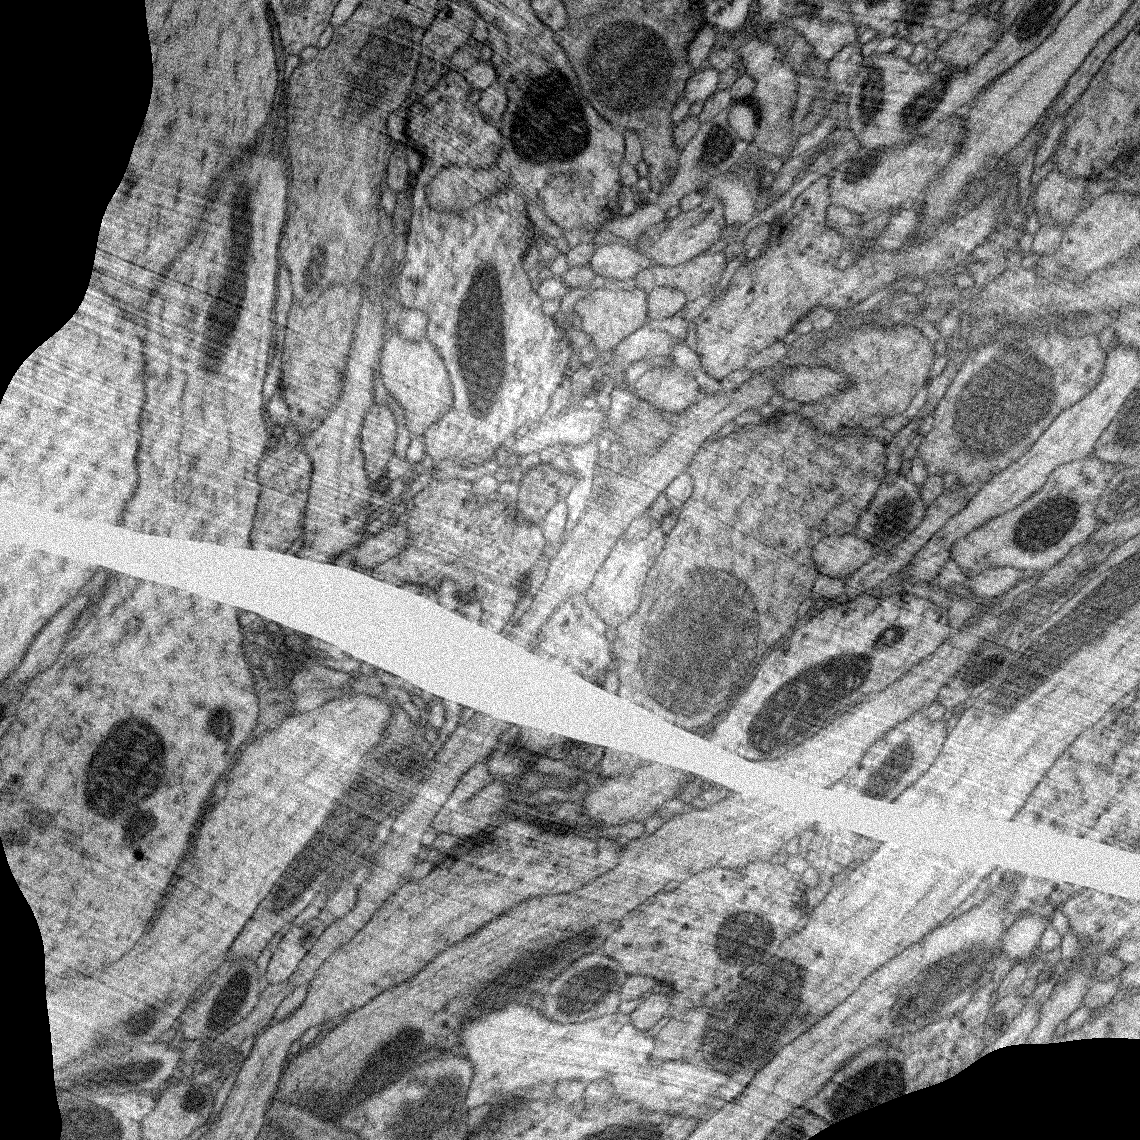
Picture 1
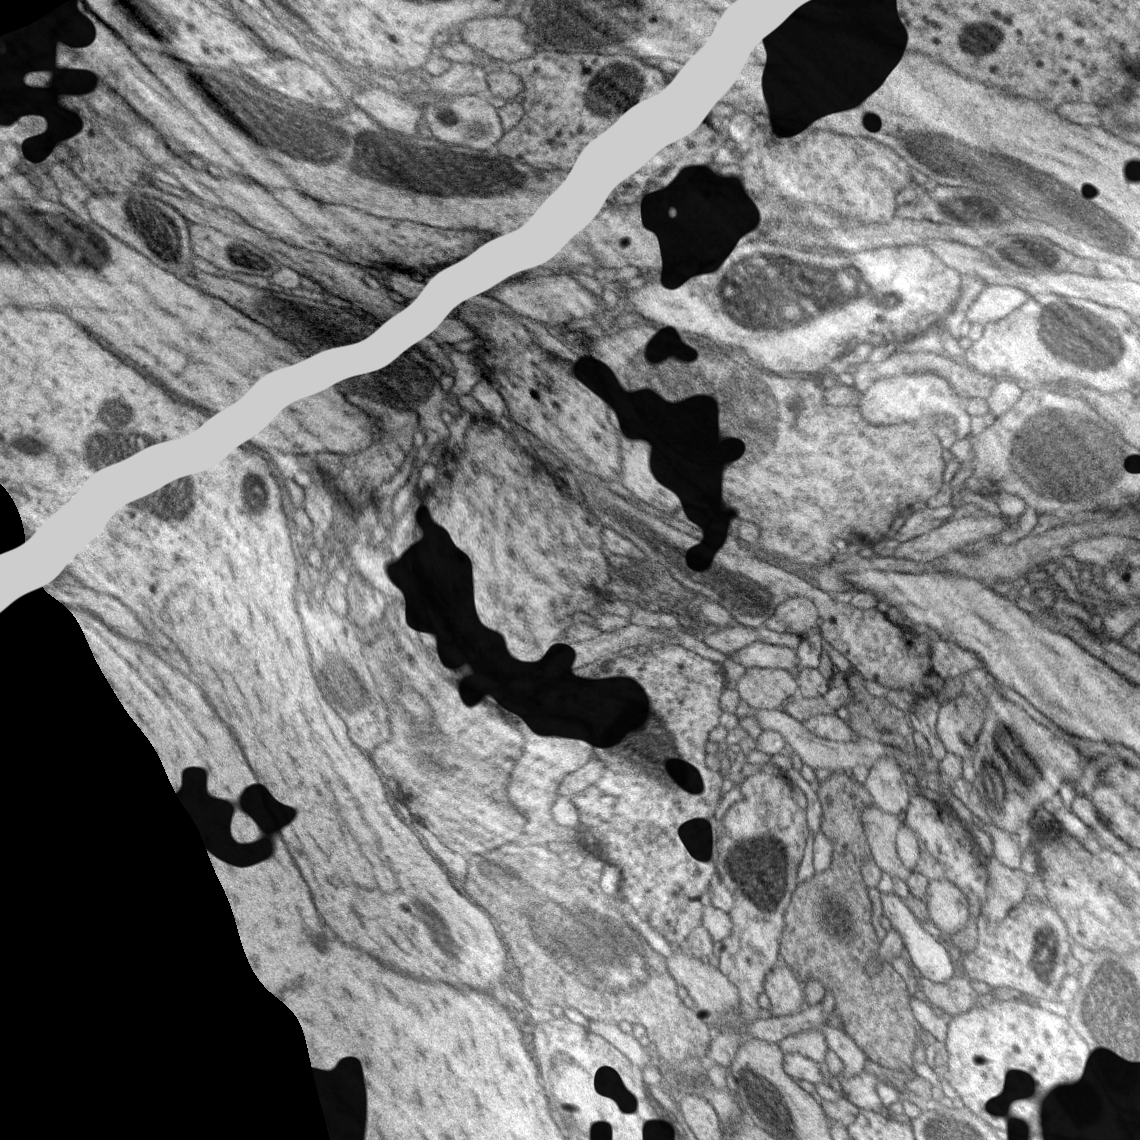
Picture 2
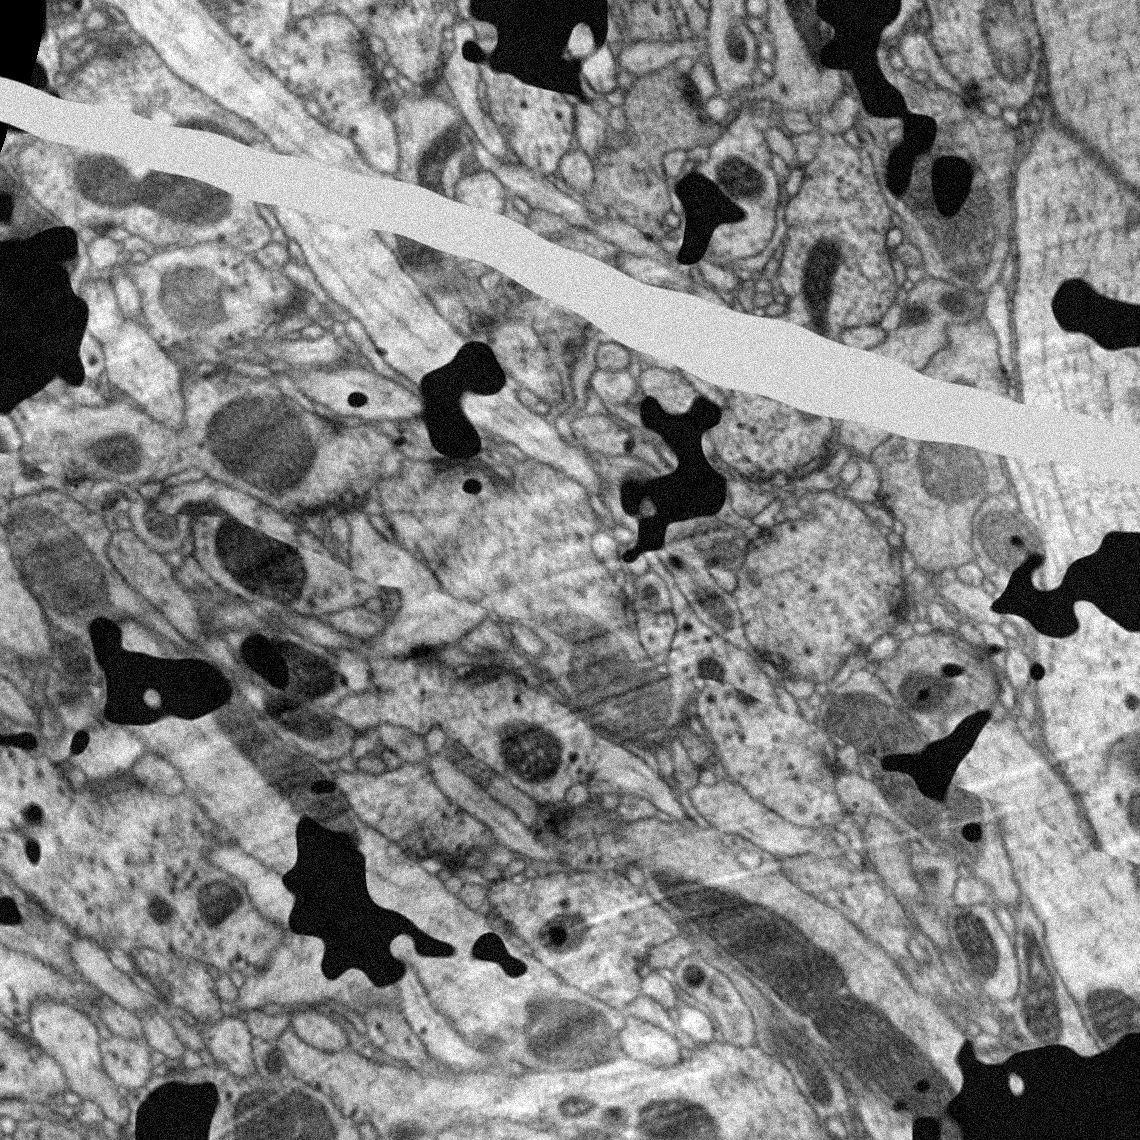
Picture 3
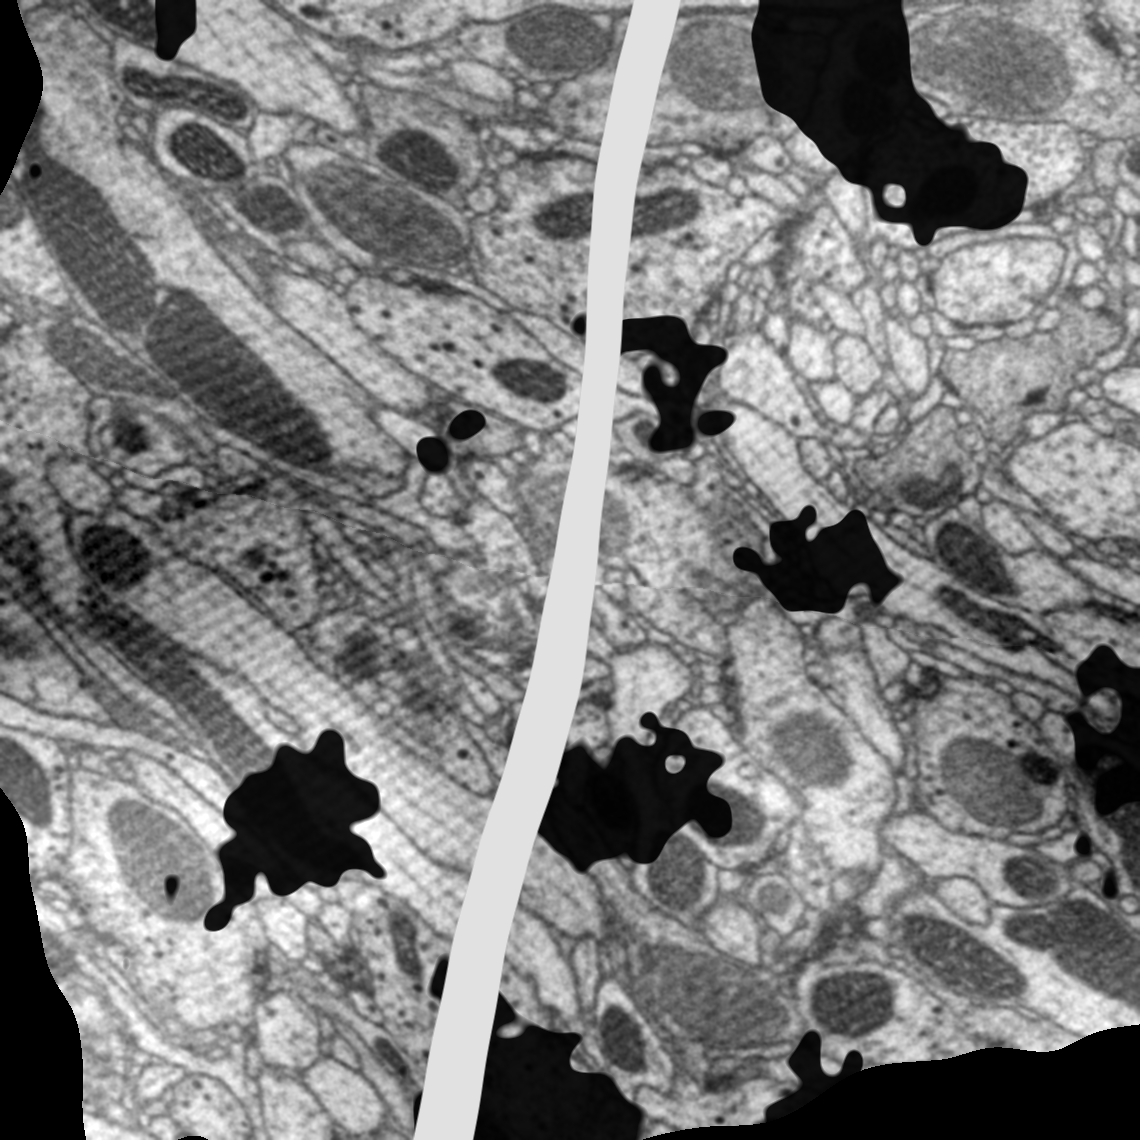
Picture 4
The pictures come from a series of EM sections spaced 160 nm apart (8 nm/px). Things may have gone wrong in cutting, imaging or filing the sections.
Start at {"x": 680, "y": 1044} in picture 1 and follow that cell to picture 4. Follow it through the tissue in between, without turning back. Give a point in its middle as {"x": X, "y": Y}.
{"x": 80, "y": 488}

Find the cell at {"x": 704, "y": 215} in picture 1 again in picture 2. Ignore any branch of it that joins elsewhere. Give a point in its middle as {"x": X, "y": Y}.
{"x": 830, "y": 726}

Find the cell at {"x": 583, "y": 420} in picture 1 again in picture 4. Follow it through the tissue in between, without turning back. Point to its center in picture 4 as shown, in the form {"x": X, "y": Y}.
{"x": 764, "y": 150}

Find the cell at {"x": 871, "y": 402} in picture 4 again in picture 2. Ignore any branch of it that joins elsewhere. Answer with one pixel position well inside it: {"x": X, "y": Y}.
{"x": 808, "y": 654}

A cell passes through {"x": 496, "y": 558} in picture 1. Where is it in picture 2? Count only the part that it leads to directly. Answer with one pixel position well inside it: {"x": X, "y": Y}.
{"x": 502, "y": 542}

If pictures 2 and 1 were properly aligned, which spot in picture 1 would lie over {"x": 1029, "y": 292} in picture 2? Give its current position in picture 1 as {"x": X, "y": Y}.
{"x": 1015, "y": 572}

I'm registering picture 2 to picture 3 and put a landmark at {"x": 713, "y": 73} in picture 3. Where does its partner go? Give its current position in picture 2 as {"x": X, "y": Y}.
{"x": 802, "y": 986}

